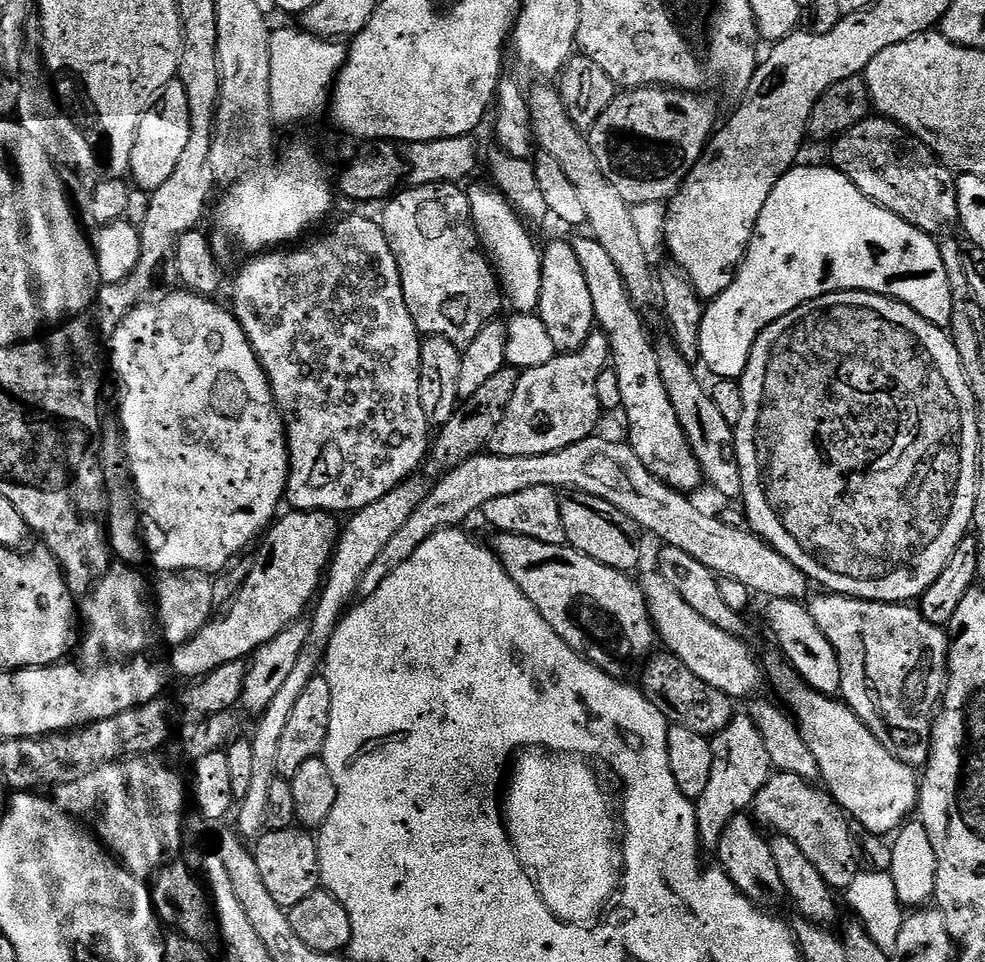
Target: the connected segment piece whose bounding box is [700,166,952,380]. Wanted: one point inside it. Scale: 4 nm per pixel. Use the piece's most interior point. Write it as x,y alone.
817,234

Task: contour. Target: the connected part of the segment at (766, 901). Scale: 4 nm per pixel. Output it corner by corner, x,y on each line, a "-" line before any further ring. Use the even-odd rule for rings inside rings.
741,814
726,826
720,839
720,845
714,849
720,855
719,867
732,879
734,886
750,902
754,902
765,910
776,910
780,903
785,903
782,878
778,874
778,865
774,862
774,854
769,837
763,836
755,819
751,815

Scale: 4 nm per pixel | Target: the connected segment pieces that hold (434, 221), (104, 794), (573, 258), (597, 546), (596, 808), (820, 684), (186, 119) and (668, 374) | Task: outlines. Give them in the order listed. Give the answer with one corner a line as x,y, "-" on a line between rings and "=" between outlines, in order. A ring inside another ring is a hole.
456,182
408,186
397,191
383,208
382,227
386,242
390,242
390,250
394,250
406,306
414,318
416,329
425,337
441,336
455,344
467,346
478,330
482,330
482,326
501,315
502,305
500,281
480,246
480,237
476,235
476,227
472,224
467,191
=
128,758
115,764
103,764
87,774
80,774
77,780
64,784
54,795
54,803
73,818
96,820
95,831
105,848
123,864
126,871
138,879
147,881
173,859
176,851
181,851
184,836
184,780
176,772
171,772
156,758
=
567,239
556,240
548,249
546,247
543,249
540,269
542,270
542,294
538,309
540,321
553,339
557,353
576,352
594,331
596,324
594,301
590,299
586,274
582,274
578,254
574,254
572,245
=
569,491
560,496
562,510
562,526
566,526
566,543
568,547
586,554
586,558
594,558
594,562
602,562
602,566
610,566
619,572
631,573
632,568
640,564
644,556
644,548
640,545
642,529
618,506
610,506
602,498
594,494
580,491
=
547,750
521,751
511,765
506,795
502,800
502,819
508,837
512,840
522,866
539,889
540,898
546,902
549,913
557,921
564,920
568,924
581,926
595,921
604,903
611,896
613,899
617,895
622,875
618,820
612,817
612,804
591,766
587,759
571,754
557,754
=
769,599
768,624
776,635
776,644
784,651
783,659
796,669
797,676
807,687
823,696
835,697
842,686
842,670
838,666
838,658
834,654
834,646
818,630
818,622
809,614
807,607
798,600
=
179,78
171,80
167,88
160,93
156,103
142,118
142,126
138,126
130,180
139,191
151,194
170,179
170,174
174,174
178,160
186,151
186,142
190,142
191,121
186,86
182,86
=
671,342
656,344
658,358
658,374
662,374
662,386
666,386
666,394
670,394
670,406
674,406
674,414
682,426
684,436
692,447
694,458
700,467
700,475
705,481
712,483
712,488
720,496
728,500
739,501
743,497
742,478
744,469
738,459
738,445
734,426
722,418
718,406
714,406
711,391
696,377
697,369
682,358
682,354

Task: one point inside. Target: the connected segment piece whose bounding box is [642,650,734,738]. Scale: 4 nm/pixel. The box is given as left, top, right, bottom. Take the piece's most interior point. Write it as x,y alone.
681,696

